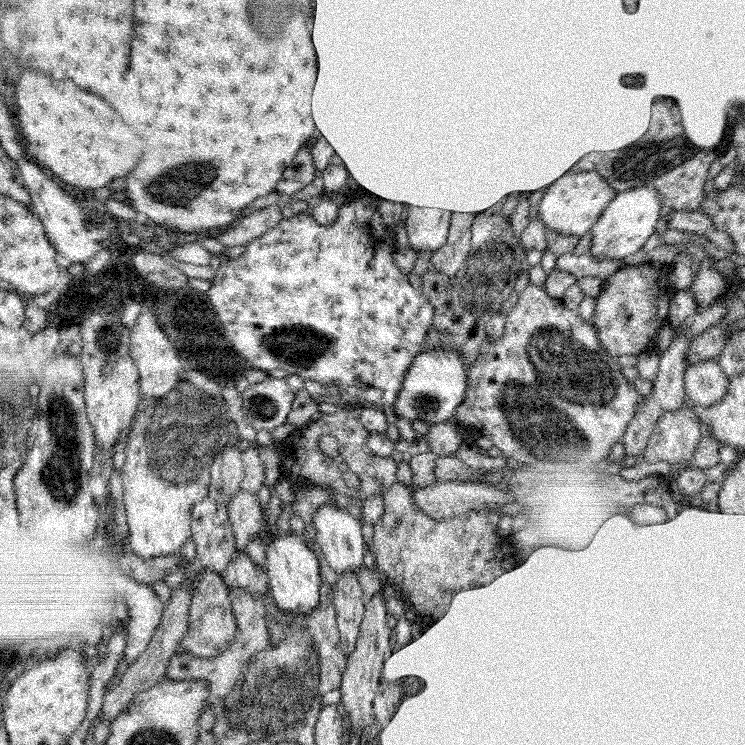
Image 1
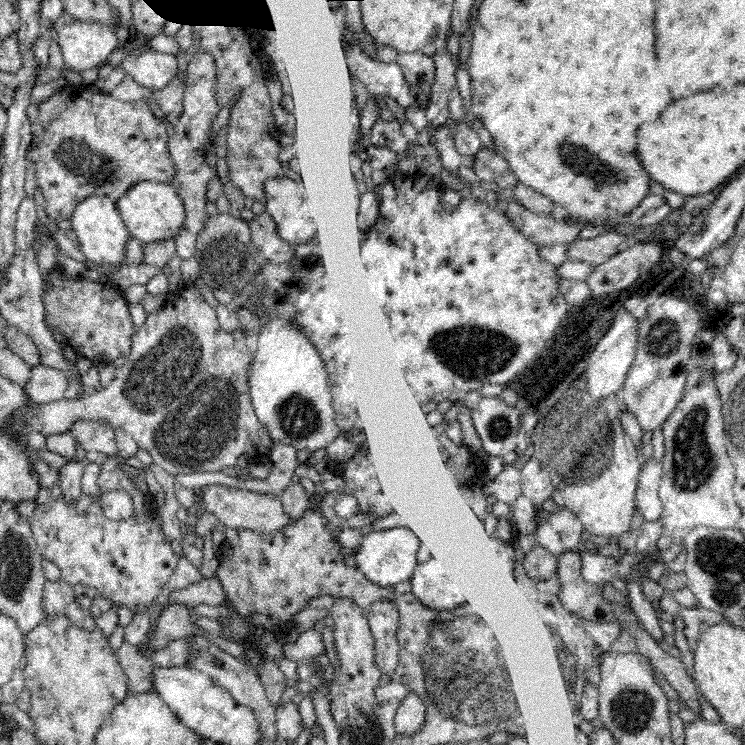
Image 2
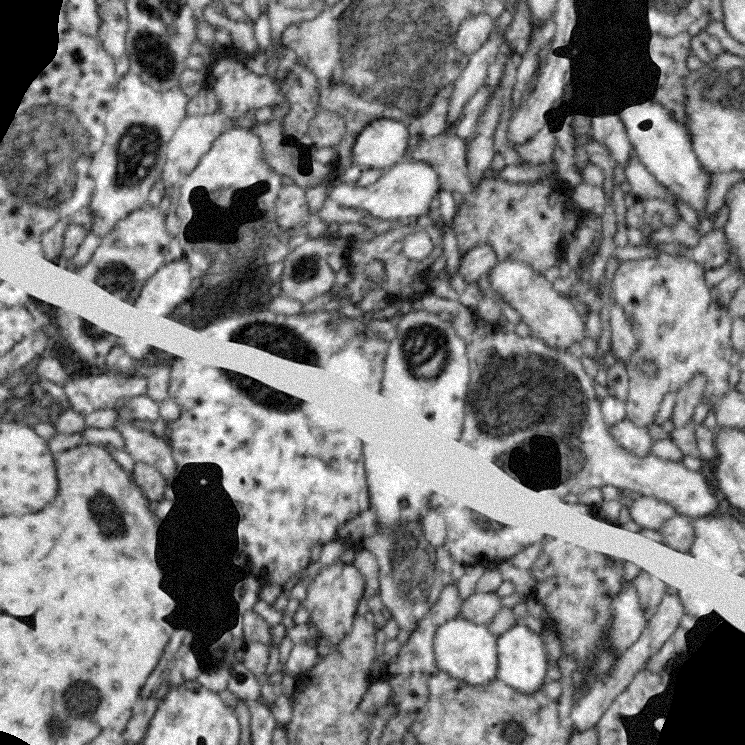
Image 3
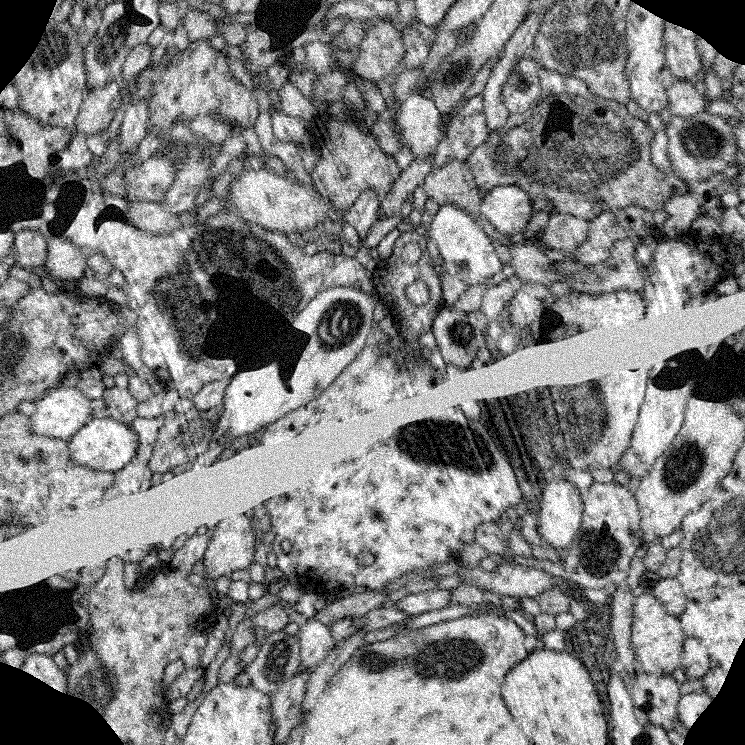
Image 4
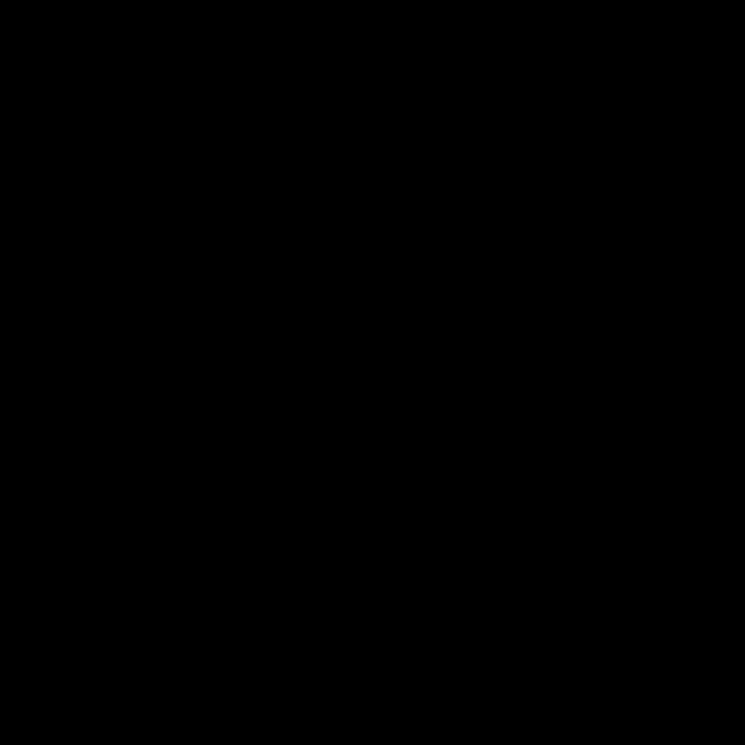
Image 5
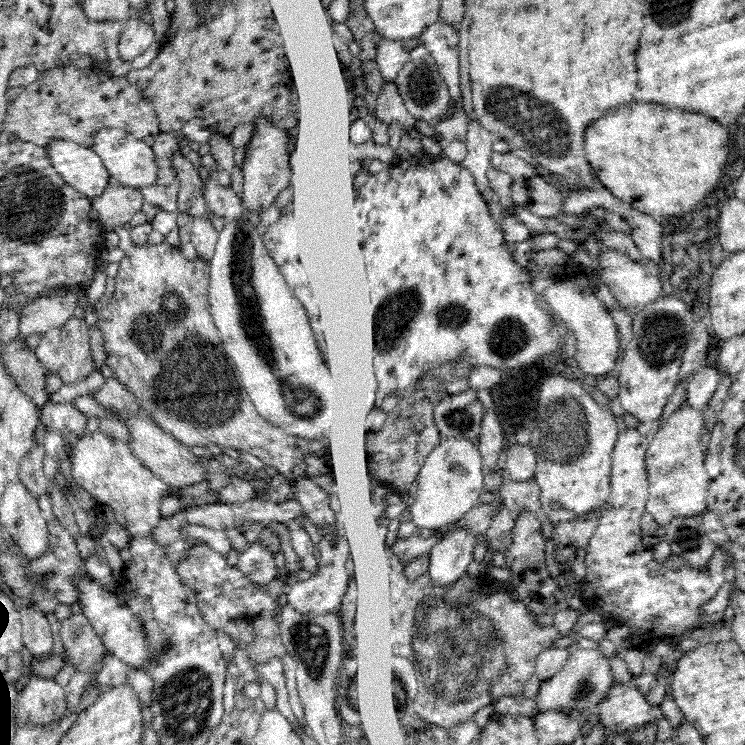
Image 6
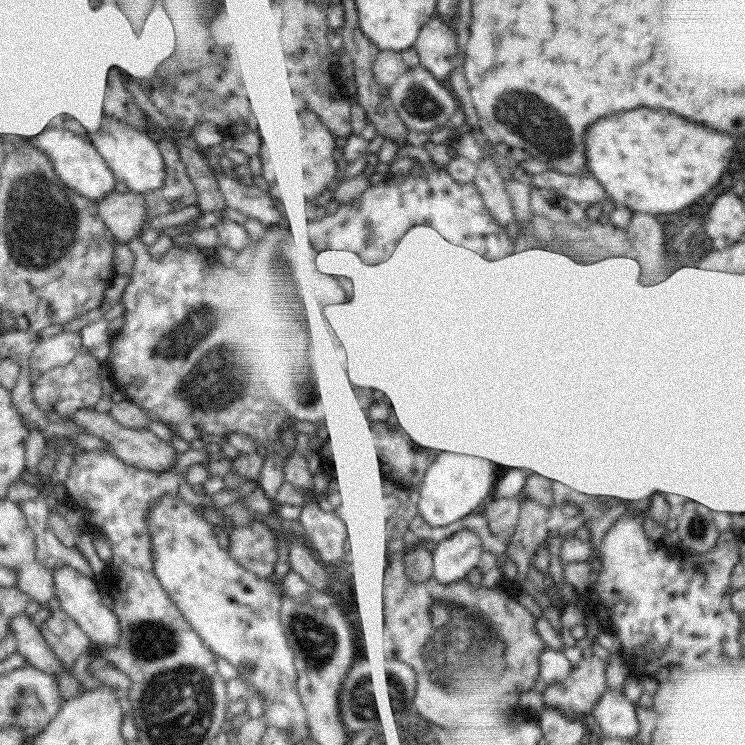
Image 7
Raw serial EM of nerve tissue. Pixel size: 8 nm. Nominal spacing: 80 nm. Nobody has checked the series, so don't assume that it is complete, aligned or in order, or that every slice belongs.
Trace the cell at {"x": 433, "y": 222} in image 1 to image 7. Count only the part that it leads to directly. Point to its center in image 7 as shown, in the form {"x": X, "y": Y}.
{"x": 309, "y": 164}

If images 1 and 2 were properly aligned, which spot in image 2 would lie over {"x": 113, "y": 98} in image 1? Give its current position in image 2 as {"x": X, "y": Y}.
{"x": 673, "y": 94}

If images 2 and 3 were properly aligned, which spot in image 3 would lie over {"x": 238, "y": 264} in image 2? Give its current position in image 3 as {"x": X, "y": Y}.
{"x": 400, "y": 565}

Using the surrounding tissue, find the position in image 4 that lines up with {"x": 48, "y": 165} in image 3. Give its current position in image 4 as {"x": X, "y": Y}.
{"x": 728, "y": 542}

